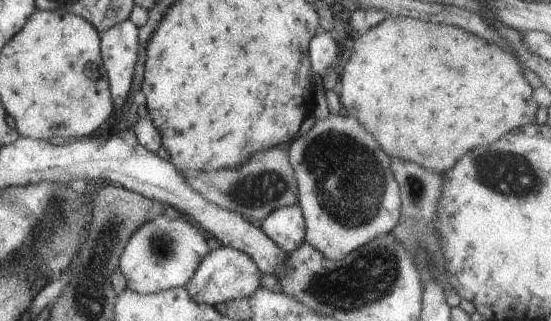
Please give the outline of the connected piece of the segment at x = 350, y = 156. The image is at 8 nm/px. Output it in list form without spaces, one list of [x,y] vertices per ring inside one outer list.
[[[344,111],[336,115],[329,114],[325,119],[318,119],[315,121],[314,127],[308,133],[298,135],[298,139],[294,139],[288,147],[289,162],[294,170],[294,177],[296,178],[298,188],[298,205],[303,211],[305,219],[305,242],[315,247],[324,257],[332,261],[338,261],[345,255],[350,255],[352,251],[360,249],[366,243],[370,243],[372,239],[378,239],[380,235],[391,233],[392,229],[398,225],[401,215],[401,197],[400,187],[390,168],[390,157],[386,155],[380,144],[366,131],[365,127],[355,118],[349,116]]]

